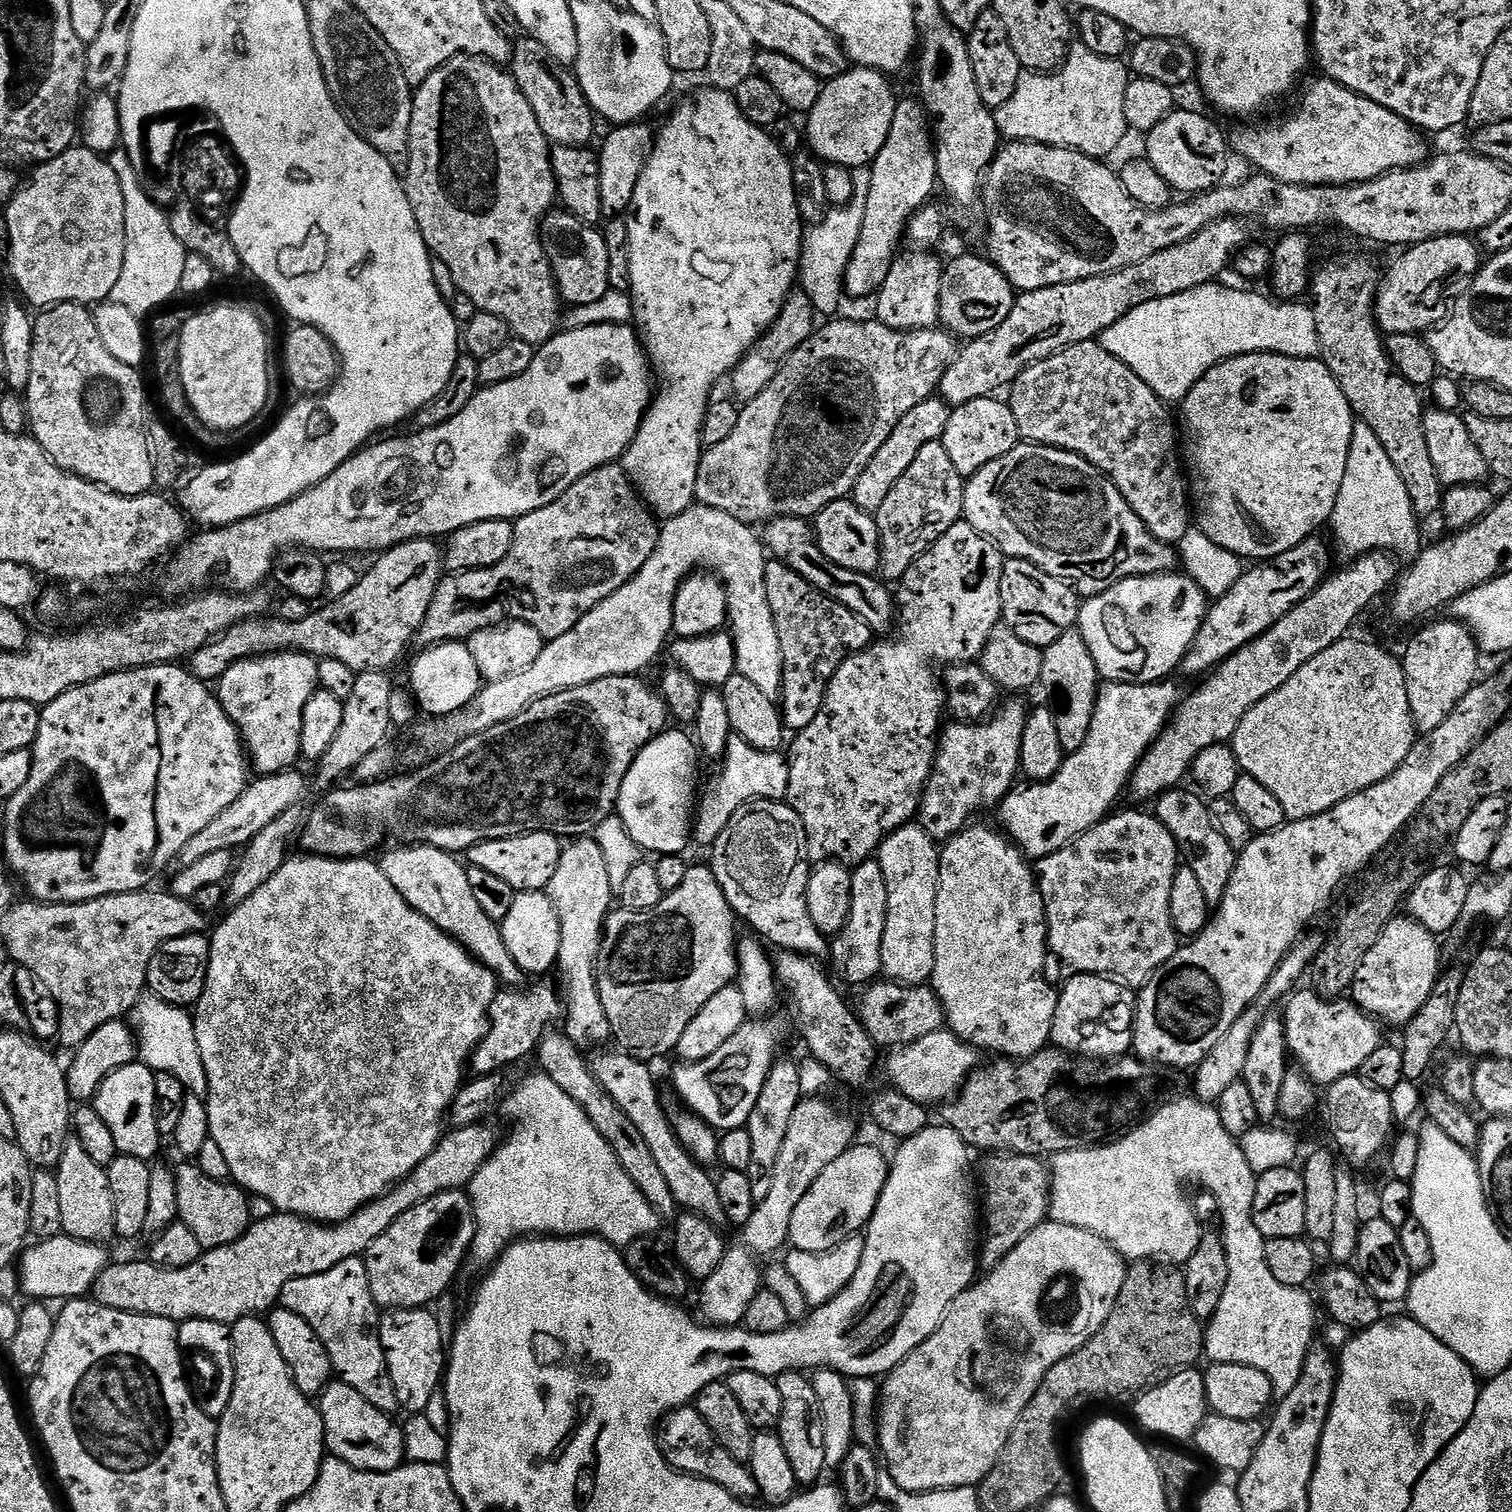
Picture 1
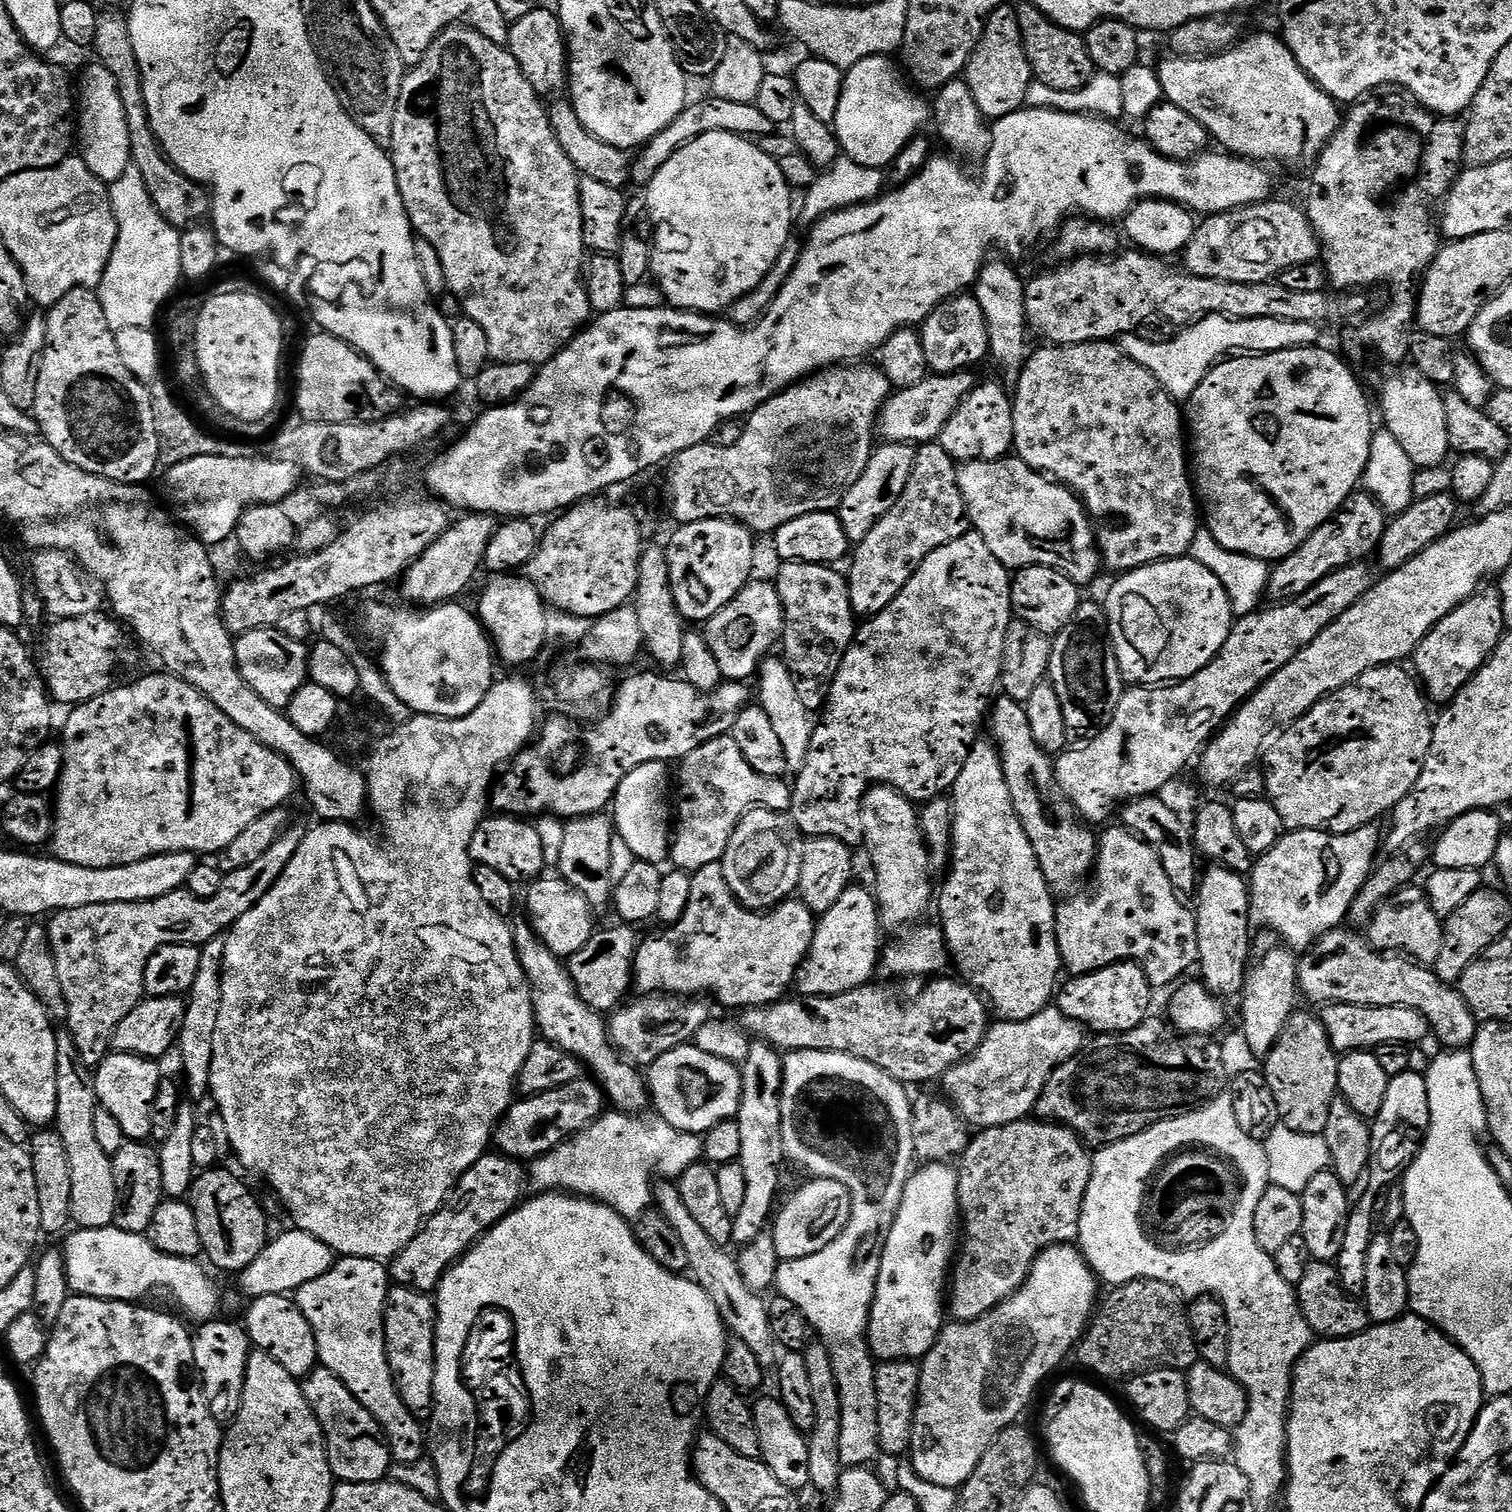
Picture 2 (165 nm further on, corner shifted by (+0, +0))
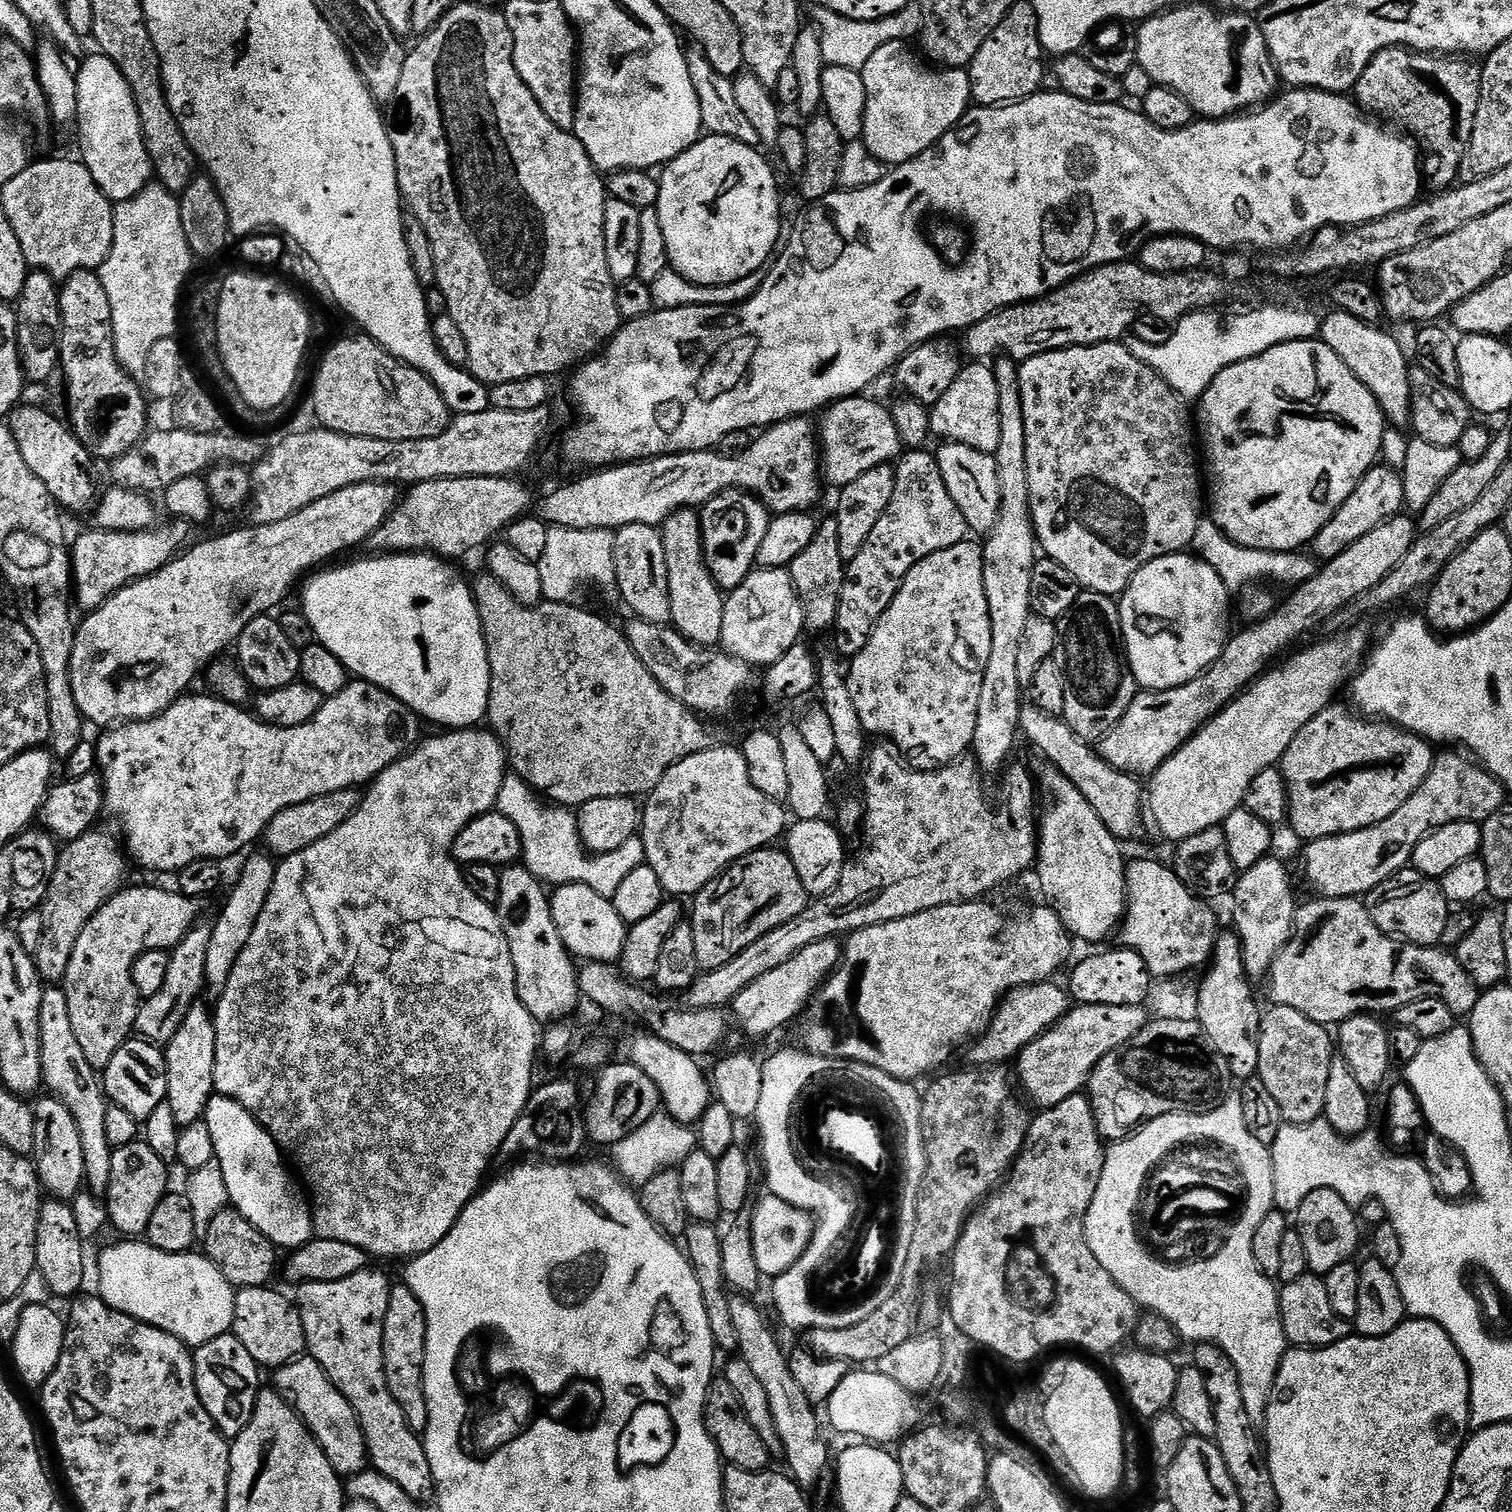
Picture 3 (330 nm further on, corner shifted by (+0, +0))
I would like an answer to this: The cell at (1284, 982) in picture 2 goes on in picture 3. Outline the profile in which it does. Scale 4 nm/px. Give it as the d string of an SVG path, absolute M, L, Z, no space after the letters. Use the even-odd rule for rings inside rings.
M1276 854L1262 858L1262 862L1257 862L1250 866L1250 870L1237 875L1236 889L1230 894L1231 900L1232 920L1236 923L1234 931L1242 942L1248 975L1252 978L1267 977L1278 954L1292 939L1296 922L1298 899L1292 893L1292 876L1287 866Z

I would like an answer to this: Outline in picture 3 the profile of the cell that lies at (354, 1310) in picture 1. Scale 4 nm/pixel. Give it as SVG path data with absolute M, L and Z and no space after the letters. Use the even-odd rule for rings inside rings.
M371 1267L362 1269L358 1274L350 1274L350 1278L342 1278L338 1282L310 1282L299 1285L295 1289L294 1303L300 1310L302 1330L304 1331L304 1347L307 1355L313 1356L326 1370L330 1382L338 1386L338 1390L354 1406L354 1414L364 1431L368 1447L368 1464L375 1471L386 1474L390 1482L402 1486L410 1498L421 1502L433 1499L436 1484L432 1481L430 1462L426 1458L423 1439L406 1422L406 1414L402 1414L402 1406L394 1402L394 1394L390 1394L390 1386L384 1373L384 1351L382 1350L382 1334L384 1333L384 1315L390 1298L392 1284L380 1272L372 1272Z

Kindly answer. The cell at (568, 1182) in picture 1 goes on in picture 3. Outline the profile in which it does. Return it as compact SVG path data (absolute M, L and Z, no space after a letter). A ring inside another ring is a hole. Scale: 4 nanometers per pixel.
M661 1110L650 1118L650 1122L638 1126L634 1134L626 1134L622 1142L611 1145L611 1163L620 1174L621 1180L632 1186L639 1186L650 1182L654 1174L658 1174L666 1168L679 1166L692 1152L697 1151L698 1136L689 1125L678 1121L668 1112Z

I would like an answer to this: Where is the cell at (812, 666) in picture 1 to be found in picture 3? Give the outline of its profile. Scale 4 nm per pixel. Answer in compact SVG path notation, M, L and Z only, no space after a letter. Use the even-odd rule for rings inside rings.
M834 518L821 519L814 534L814 542L810 542L810 546L806 546L806 550L802 550L802 554L798 554L798 558L794 558L794 562L790 565L792 581L802 606L804 626L809 633L811 631L824 632L827 628L828 631L835 629L838 602L840 601L840 584L844 580L845 567L846 561L842 558L842 550L838 550L838 522Z

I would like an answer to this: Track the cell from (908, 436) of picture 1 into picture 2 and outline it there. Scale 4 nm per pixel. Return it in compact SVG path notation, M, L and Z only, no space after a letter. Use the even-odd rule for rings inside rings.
M881 443L873 451L870 462L866 462L866 470L862 470L862 478L854 482L844 491L844 497L838 509L838 515L842 522L842 530L846 530L849 541L853 545L860 544L870 530L898 502L902 490L906 490L906 482L910 482L910 470L914 470L914 458L916 448L911 444Z

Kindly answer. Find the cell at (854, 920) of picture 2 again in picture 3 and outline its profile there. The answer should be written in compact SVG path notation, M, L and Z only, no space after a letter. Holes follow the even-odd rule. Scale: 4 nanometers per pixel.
M839 939L819 940L794 954L790 962L782 962L782 966L770 970L770 974L762 974L762 978L754 978L742 994L733 998L730 1005L730 1016L748 1036L768 1036L788 1023L795 1021L808 1007L809 1000L825 980L836 971L842 955L842 944Z

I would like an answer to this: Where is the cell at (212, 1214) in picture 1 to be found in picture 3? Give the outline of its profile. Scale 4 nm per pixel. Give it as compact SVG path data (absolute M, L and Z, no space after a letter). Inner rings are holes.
M227 1206L214 1215L209 1228L202 1235L202 1244L203 1241L203 1255L218 1266L226 1282L230 1282L233 1288L263 1288L271 1281L268 1279L276 1268L278 1249L257 1228L250 1226L250 1222L246 1222L246 1218L242 1218L235 1208Z

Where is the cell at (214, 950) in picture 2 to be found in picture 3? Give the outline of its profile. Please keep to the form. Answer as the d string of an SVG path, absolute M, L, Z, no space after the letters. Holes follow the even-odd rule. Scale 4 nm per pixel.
M259 850L240 868L240 877L228 896L228 901L220 908L216 920L211 921L210 947L206 950L206 974L204 982L207 991L219 998L226 990L226 982L230 978L230 970L234 970L234 962L238 962L238 954L250 942L250 934L254 934L254 926L258 922L258 914L262 914L262 906L270 896L270 886L274 886L277 861L267 851Z

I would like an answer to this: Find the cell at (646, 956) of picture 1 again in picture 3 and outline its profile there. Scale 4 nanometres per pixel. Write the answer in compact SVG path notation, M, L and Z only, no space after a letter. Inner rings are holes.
M769 846L754 850L749 856L743 856L741 860L724 869L701 892L696 893L691 901L692 908L690 904L690 923L694 930L696 963L701 969L722 967L726 962L730 962L730 958L746 950L746 946L758 942L762 934L782 926L782 922L790 922L790 918L798 918L798 914L808 908L810 897L806 886L802 886L802 878L798 878L798 870L794 870L794 862L787 851L780 849L779 852L778 849L779 847Z

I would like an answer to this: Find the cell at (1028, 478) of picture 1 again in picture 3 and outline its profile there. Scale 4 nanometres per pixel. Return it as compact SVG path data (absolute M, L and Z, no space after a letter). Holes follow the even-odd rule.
M944 442L939 446L941 448L935 449L934 452L938 462L938 470L942 470L942 482L946 482L946 490L950 490L950 498L954 498L954 503L958 506L958 510L962 510L962 518L966 518L969 529L973 533L981 532L981 534L987 534L991 532L1000 513L1000 487L998 486L995 455L979 452L965 444Z

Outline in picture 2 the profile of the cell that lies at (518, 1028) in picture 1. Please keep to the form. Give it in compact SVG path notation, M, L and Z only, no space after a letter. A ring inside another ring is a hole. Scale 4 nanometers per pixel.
M632 926L608 928L605 932L593 931L590 942L582 946L573 956L567 957L566 967L576 993L595 1012L611 1014L625 1003L628 988L634 984L634 965L636 949L640 947L641 937L636 936L637 929Z

